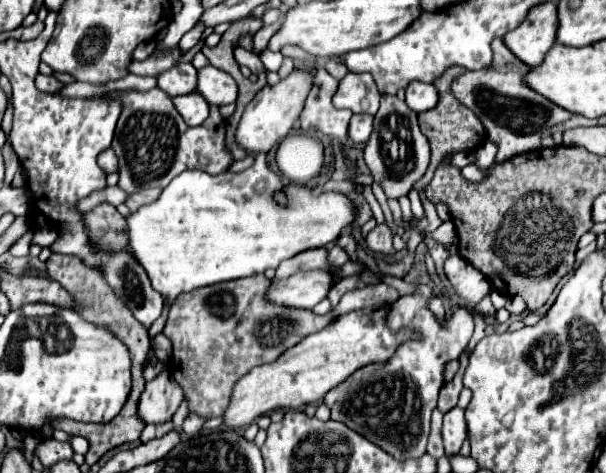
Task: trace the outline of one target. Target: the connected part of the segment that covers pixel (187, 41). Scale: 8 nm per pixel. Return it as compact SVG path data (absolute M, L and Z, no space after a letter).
M194 27L194 29L190 29L190 31L180 39L180 49L182 49L182 51L190 51L190 49L198 43L202 31L204 31L204 27Z

